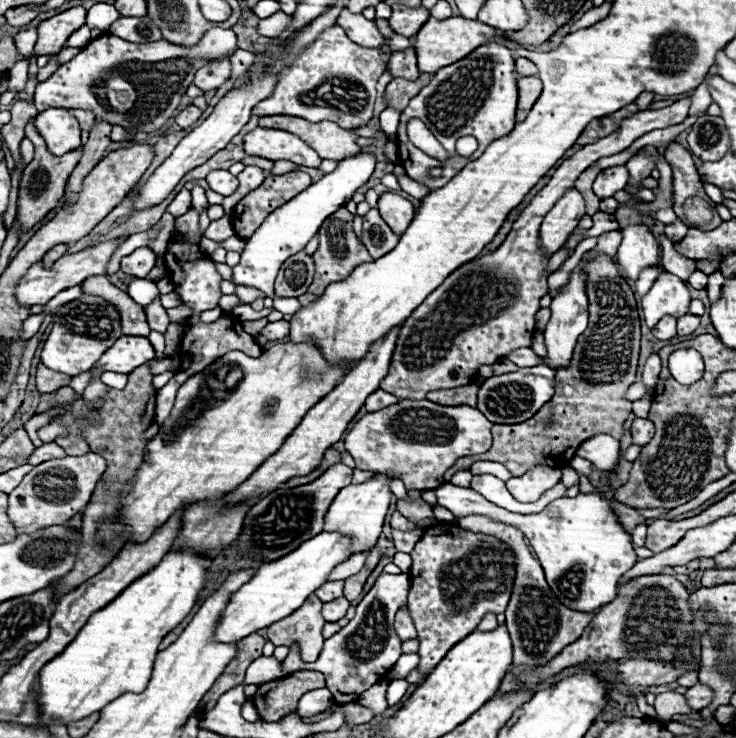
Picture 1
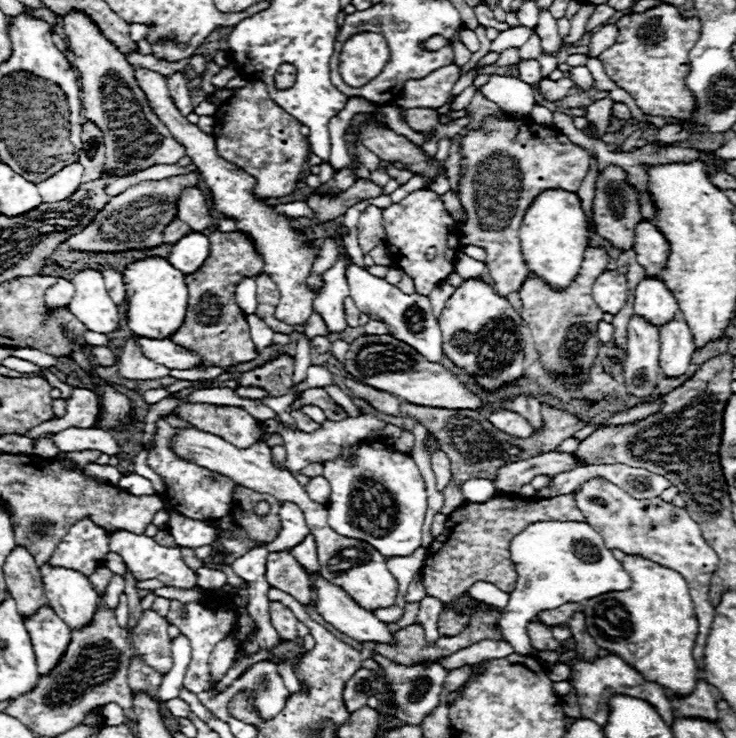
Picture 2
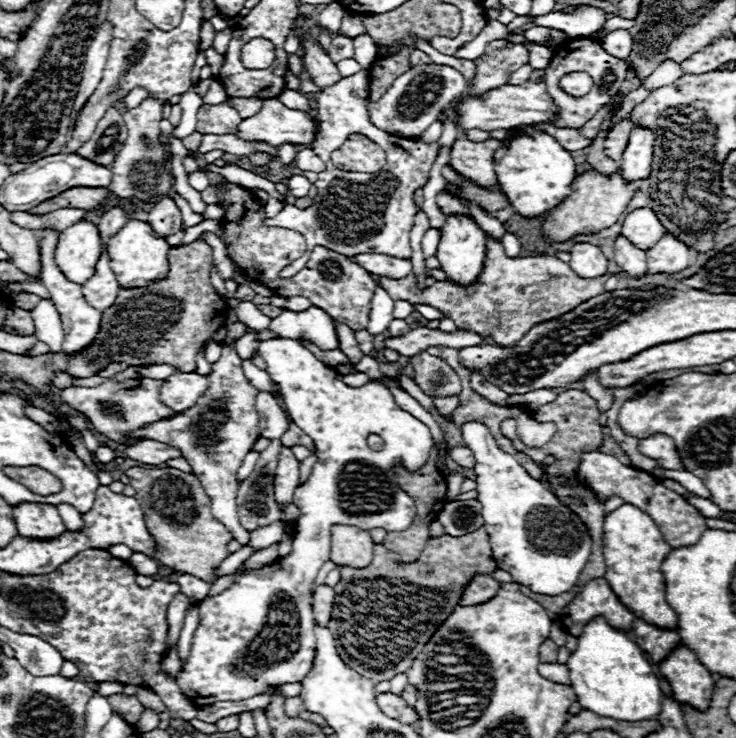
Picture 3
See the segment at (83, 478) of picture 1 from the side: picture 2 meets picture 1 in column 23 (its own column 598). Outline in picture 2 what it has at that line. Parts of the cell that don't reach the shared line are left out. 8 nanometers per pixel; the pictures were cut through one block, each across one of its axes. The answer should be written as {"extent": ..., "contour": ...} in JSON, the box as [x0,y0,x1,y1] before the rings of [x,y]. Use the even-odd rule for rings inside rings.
{"extent":[576,480,718,670],"contour":[[[590,480],[588,484],[584,484],[584,488],[576,492],[576,500],[578,500],[578,508],[584,512],[588,524],[604,538],[606,548],[610,548],[610,550],[616,548],[616,550],[622,550],[624,554],[654,560],[656,564],[660,564],[664,568],[672,568],[674,572],[684,576],[684,580],[688,582],[690,598],[694,602],[696,618],[700,622],[694,656],[696,656],[698,668],[702,670],[702,666],[704,666],[702,650],[704,650],[706,636],[708,636],[708,630],[710,630],[710,624],[714,618],[714,608],[708,600],[708,590],[710,590],[710,576],[718,566],[718,556],[704,542],[698,522],[694,522],[684,508],[678,508],[660,498],[636,500],[636,498],[628,496],[624,490],[620,490],[614,484],[608,484],[604,480]]]}

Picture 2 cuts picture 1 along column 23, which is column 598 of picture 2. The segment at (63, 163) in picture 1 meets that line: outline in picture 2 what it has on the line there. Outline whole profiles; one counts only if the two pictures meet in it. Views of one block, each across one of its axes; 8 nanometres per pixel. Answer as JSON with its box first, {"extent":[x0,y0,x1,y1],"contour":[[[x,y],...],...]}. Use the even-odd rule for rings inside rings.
{"extent":[594,166,640,250],"contour":[[[610,166],[596,178],[596,192],[594,192],[594,222],[596,232],[606,238],[618,250],[632,250],[636,238],[636,226],[640,224],[640,208],[636,192],[628,186],[626,174],[622,168]]]}

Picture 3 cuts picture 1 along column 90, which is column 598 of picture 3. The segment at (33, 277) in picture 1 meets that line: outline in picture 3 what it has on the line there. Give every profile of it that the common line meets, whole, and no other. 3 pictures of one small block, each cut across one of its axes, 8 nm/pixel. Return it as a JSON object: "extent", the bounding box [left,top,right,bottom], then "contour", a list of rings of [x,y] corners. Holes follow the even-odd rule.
{"extent":[570,242,608,278],"contour":[[[574,242],[570,250],[570,268],[580,278],[598,278],[608,272],[608,260],[602,250],[588,242]]]}

